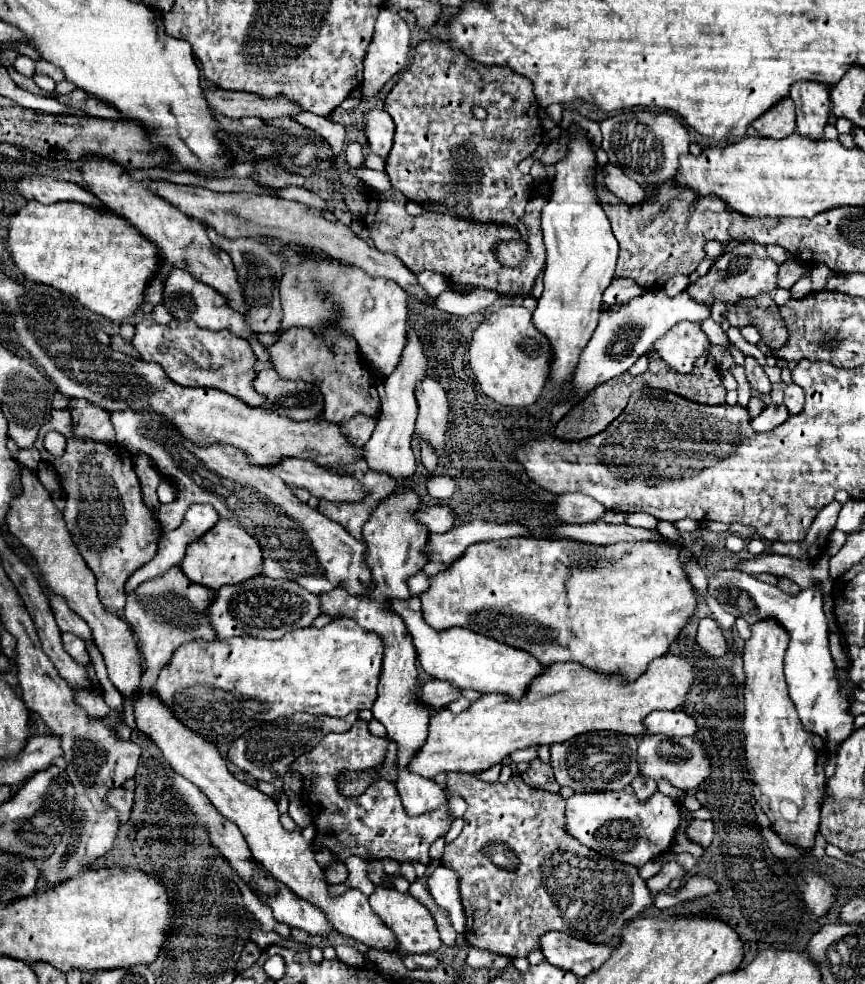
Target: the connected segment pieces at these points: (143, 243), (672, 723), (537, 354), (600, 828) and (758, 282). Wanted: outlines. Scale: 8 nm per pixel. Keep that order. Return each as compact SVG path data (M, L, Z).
M27 202L21 210L11 214L7 238L3 242L15 266L21 270L25 278L53 286L77 298L91 312L101 314L113 322L121 322L141 306L143 288L157 266L155 246L149 240L145 240L139 232L135 232L133 226L129 226L123 218L109 210L101 214L95 208L77 202L57 202L49 206L41 202Z
M659 710L651 712L645 720L645 734L663 734L663 736L693 736L697 724L683 710Z
M503 306L473 332L471 348L471 368L481 384L481 390L503 406L523 408L531 406L547 382L547 364L551 358L551 348L547 338L533 326L531 312L523 306Z
M631 786L617 792L585 792L567 798L567 834L605 858L615 858L637 868L669 850L669 842L673 840L677 826L679 806L661 792L653 794L645 802L635 796Z
M739 242L733 250L721 254L713 262L709 272L687 288L687 294L691 294L691 298L711 308L715 300L729 304L771 292L775 288L777 288L777 264L767 256L765 246L755 242Z

